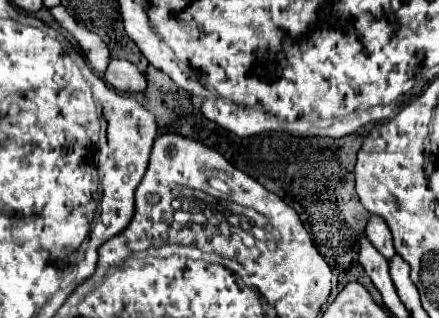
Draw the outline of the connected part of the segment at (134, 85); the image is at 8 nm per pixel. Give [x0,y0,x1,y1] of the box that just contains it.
[104,58,146,94]

